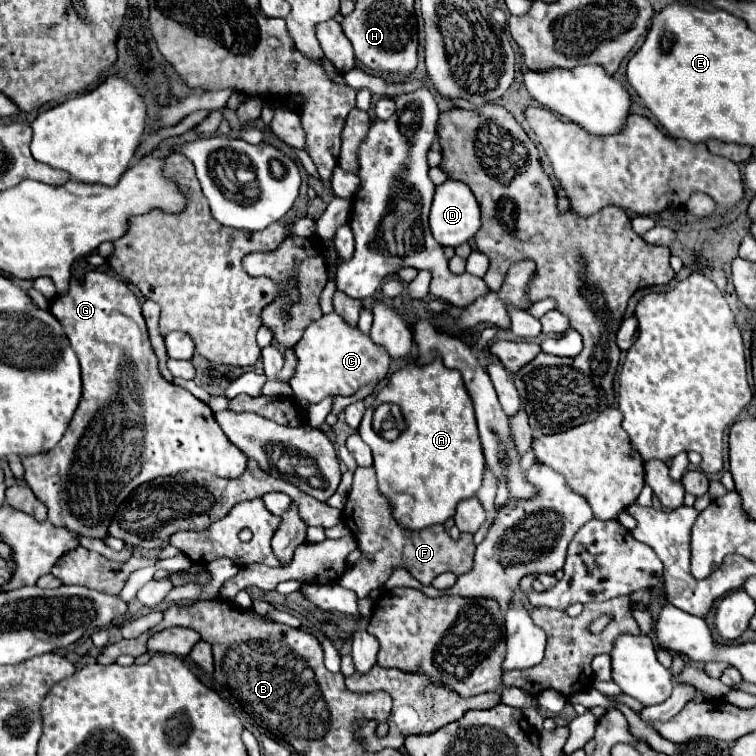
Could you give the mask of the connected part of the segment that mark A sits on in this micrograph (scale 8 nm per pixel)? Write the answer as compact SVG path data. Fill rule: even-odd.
M439 359L423 367L411 363L395 371L367 407L359 435L373 451L379 491L391 501L395 519L407 529L421 531L429 525L445 523L455 515L457 503L473 497L481 487L485 459L473 403L461 373L447 369ZM381 403L395 403L405 415L407 429L395 441L385 441L371 427L373 409Z

